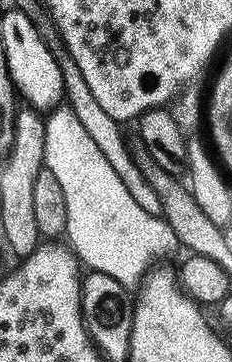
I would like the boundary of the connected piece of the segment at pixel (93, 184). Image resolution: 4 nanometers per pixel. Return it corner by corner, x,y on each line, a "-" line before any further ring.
67,104
50,111
45,118
45,156
46,168
57,176
58,183
65,194
67,222
65,227
66,241
76,258
88,271
105,272
113,276
117,284
135,288
143,281
143,275
152,269
177,243
173,228
162,216
149,215
133,200
133,195
125,188
124,182
113,172
112,165
105,160
92,137
85,132
84,125

